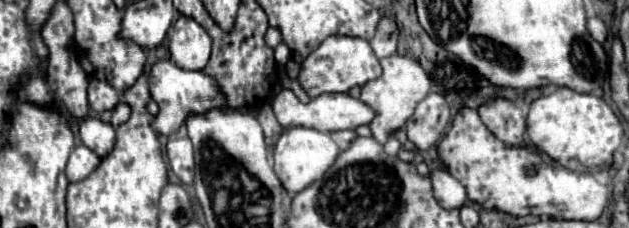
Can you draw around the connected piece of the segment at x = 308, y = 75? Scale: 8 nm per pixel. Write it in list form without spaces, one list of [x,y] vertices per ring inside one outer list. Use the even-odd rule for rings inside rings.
[[[333,35],[325,39],[301,65],[299,83],[305,89],[305,93],[313,99],[323,93],[347,93],[355,85],[365,85],[367,81],[373,81],[381,75],[379,59],[375,57],[373,49],[365,39],[359,37],[343,37]]]

